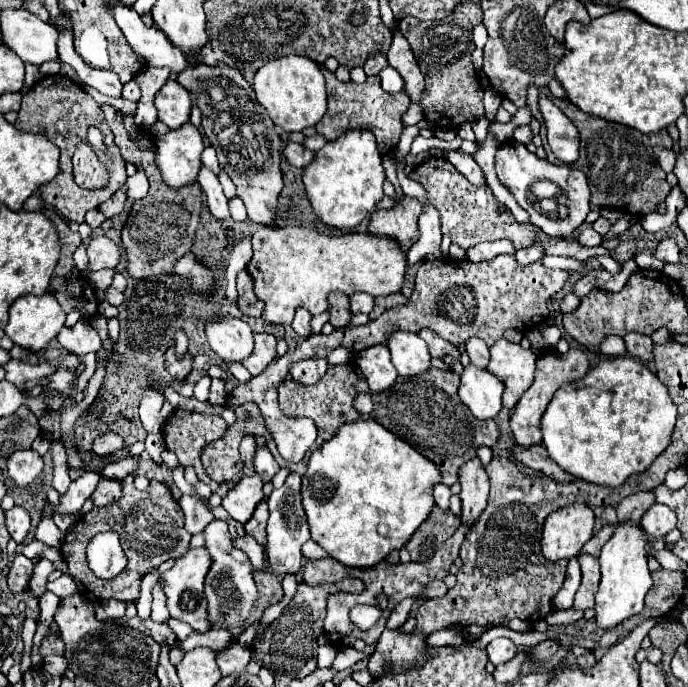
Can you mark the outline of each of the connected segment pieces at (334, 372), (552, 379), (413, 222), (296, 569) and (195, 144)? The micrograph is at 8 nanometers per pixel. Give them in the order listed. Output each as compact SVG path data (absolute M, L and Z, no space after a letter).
M346 363L346 365L330 367L326 371L326 375L316 385L302 385L302 383L296 383L292 379L286 379L278 387L278 403L280 403L280 407L284 407L286 415L312 417L314 419L314 423L318 427L318 439L314 445L314 449L316 449L324 441L328 441L342 425L362 419L362 415L352 407L352 399L360 391L370 393L368 381L364 381L364 375L360 373L360 369L354 363Z
M570 347L568 353L558 353L558 351L544 351L538 361L536 361L536 375L534 375L534 383L532 387L520 397L520 401L516 403L518 407L514 407L512 411L512 417L510 417L510 429L514 433L514 441L522 447L526 445L534 445L534 443L540 443L542 441L542 433L540 433L540 417L542 413L546 411L546 405L550 403L554 391L564 385L564 383L570 383L570 381L576 381L580 377L586 375L586 371L590 369L588 365L588 357L584 351L576 349L576 347Z
M404 197L392 209L378 209L372 213L368 233L392 237L402 251L408 251L418 239L418 215L422 205L416 199Z
M290 473L288 479L280 489L274 489L272 495L268 497L270 505L270 519L268 519L268 541L266 541L266 559L268 559L268 569L276 575L298 575L302 569L302 553L300 547L310 539L310 529L308 521L302 509L300 501L300 475Z
M188 121L182 127L156 137L156 147L156 163L170 187L178 189L196 181L200 155L204 151L198 127Z

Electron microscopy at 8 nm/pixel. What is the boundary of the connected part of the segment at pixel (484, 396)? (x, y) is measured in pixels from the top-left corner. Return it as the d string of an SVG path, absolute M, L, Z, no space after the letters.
M468 365L462 373L458 395L478 419L494 419L502 409L504 385L492 373Z

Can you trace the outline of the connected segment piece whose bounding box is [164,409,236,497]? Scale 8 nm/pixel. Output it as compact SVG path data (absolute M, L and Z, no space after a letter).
M178 409L172 411L172 415L168 417L166 427L164 427L166 449L170 449L172 453L176 453L178 461L180 461L184 467L194 467L196 473L198 473L198 477L200 477L200 481L208 483L208 485L214 489L214 493L217 493L221 497L224 497L227 491L232 489L236 483L221 484L219 487L218 485L214 485L214 481L210 481L208 475L206 475L206 471L202 469L200 449L202 449L204 445L208 445L210 441L220 439L220 437L226 433L226 427L228 427L226 421L220 419L220 417L216 417L216 415L200 415L200 413L188 413L188 411L178 411Z

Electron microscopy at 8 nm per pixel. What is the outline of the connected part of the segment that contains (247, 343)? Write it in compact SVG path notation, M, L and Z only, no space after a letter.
M216 317L206 325L208 343L218 357L232 363L242 363L250 357L254 347L252 329L242 319Z

